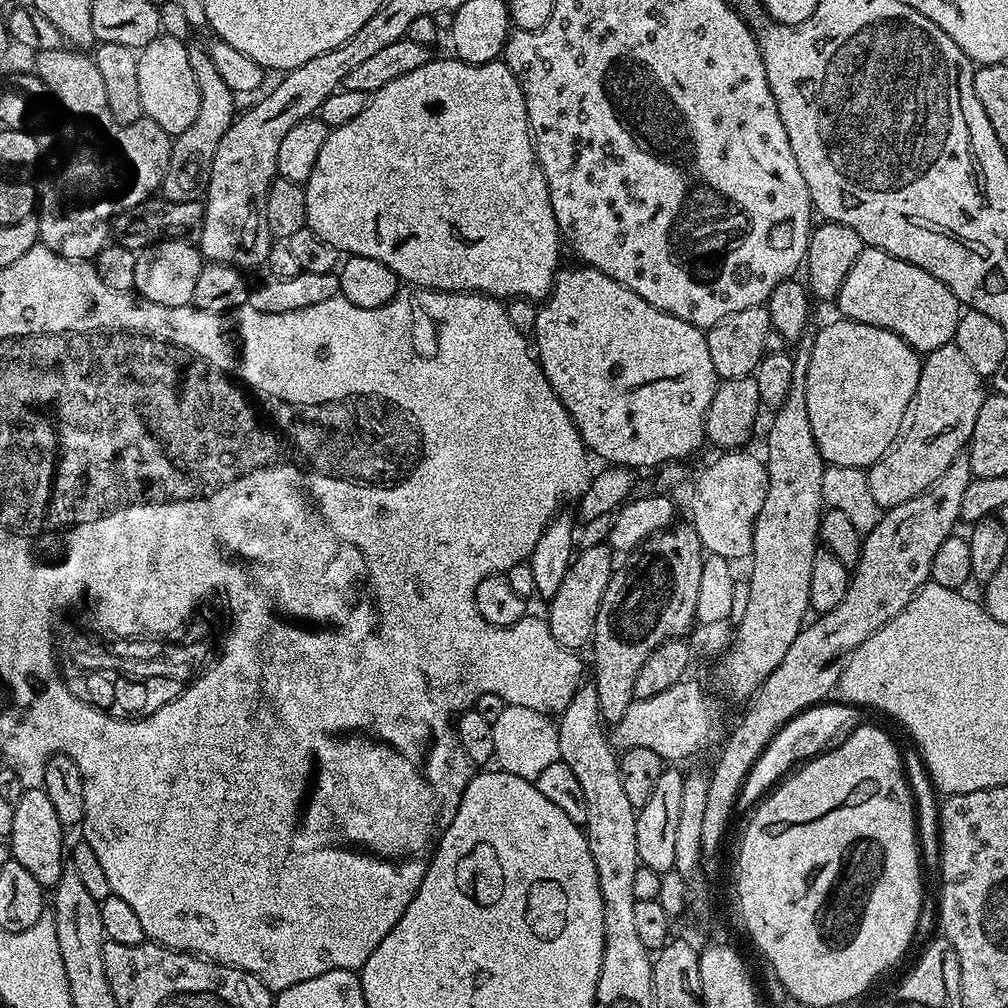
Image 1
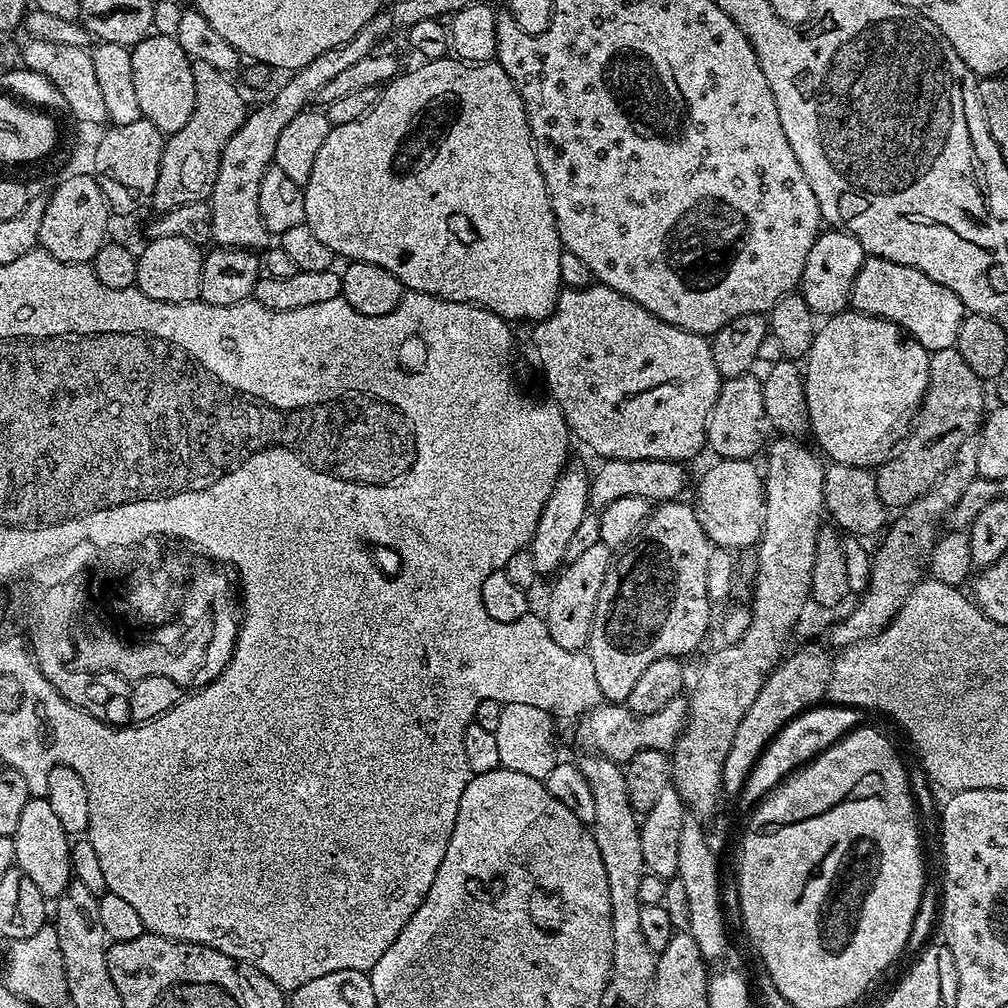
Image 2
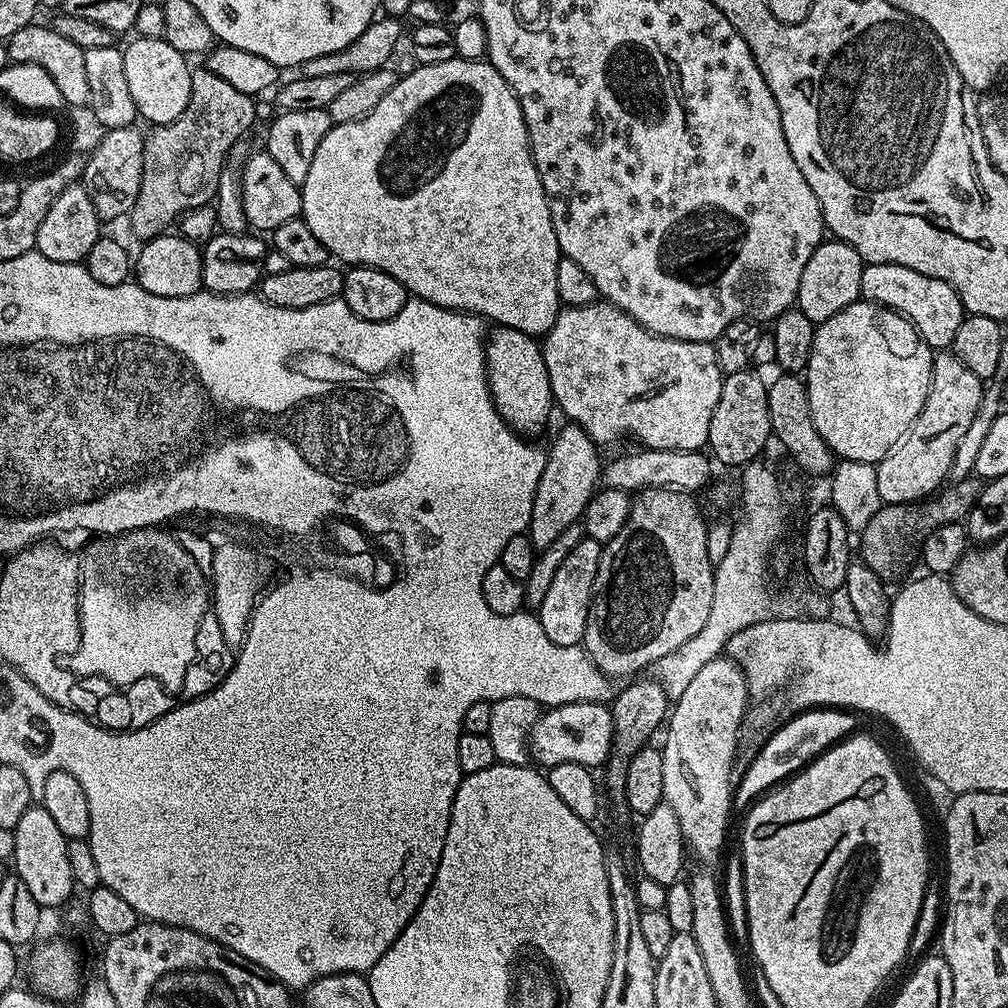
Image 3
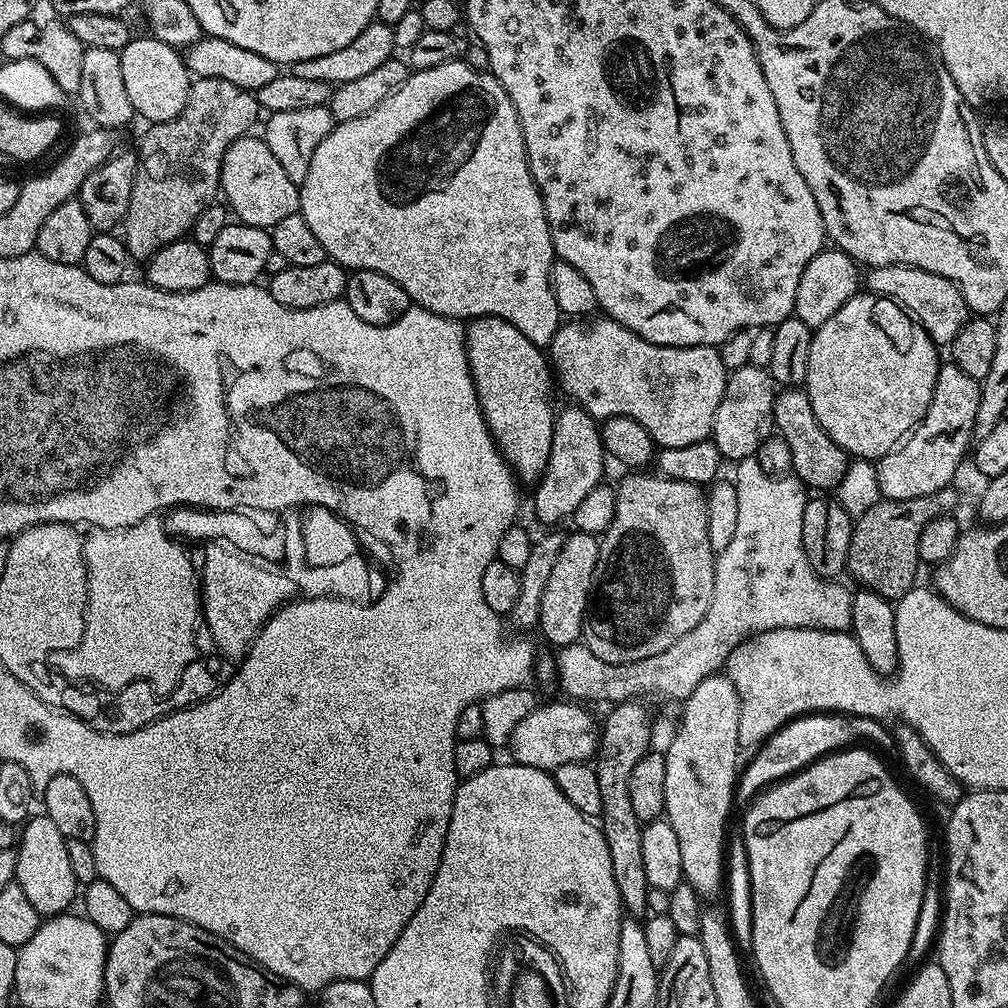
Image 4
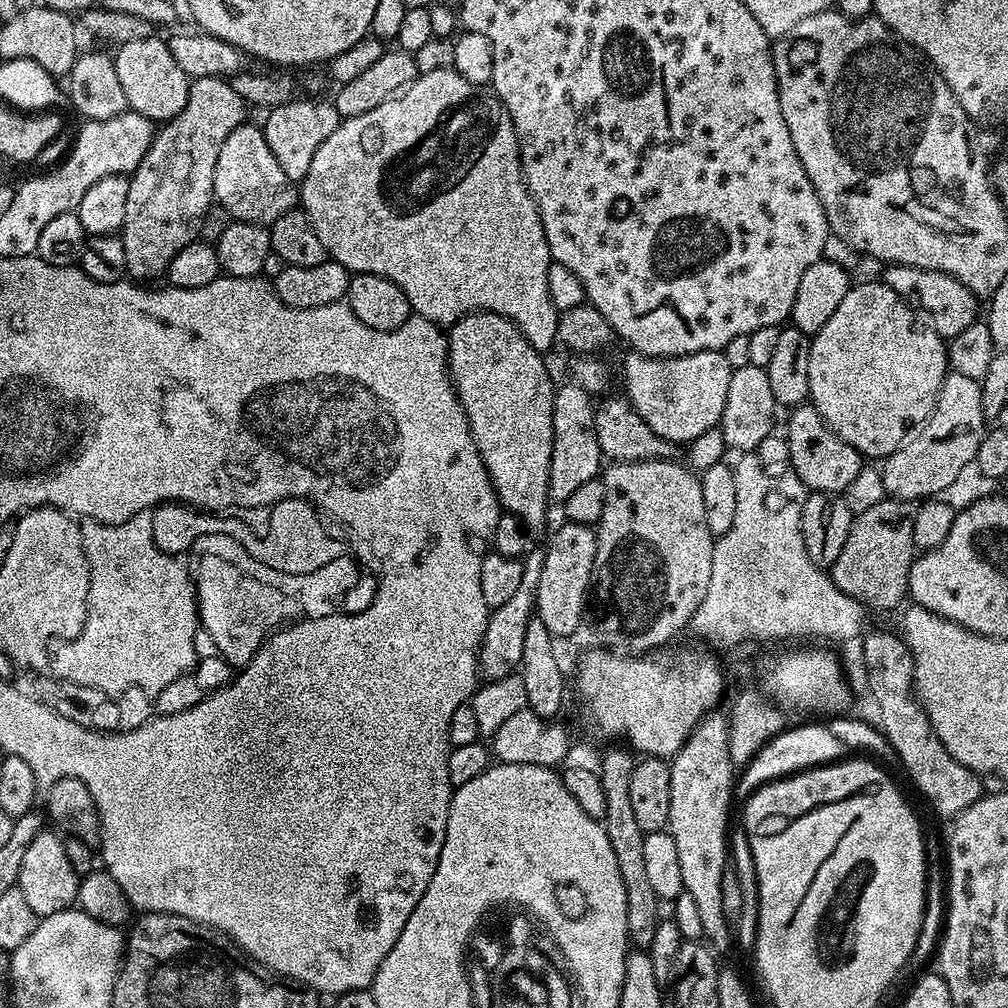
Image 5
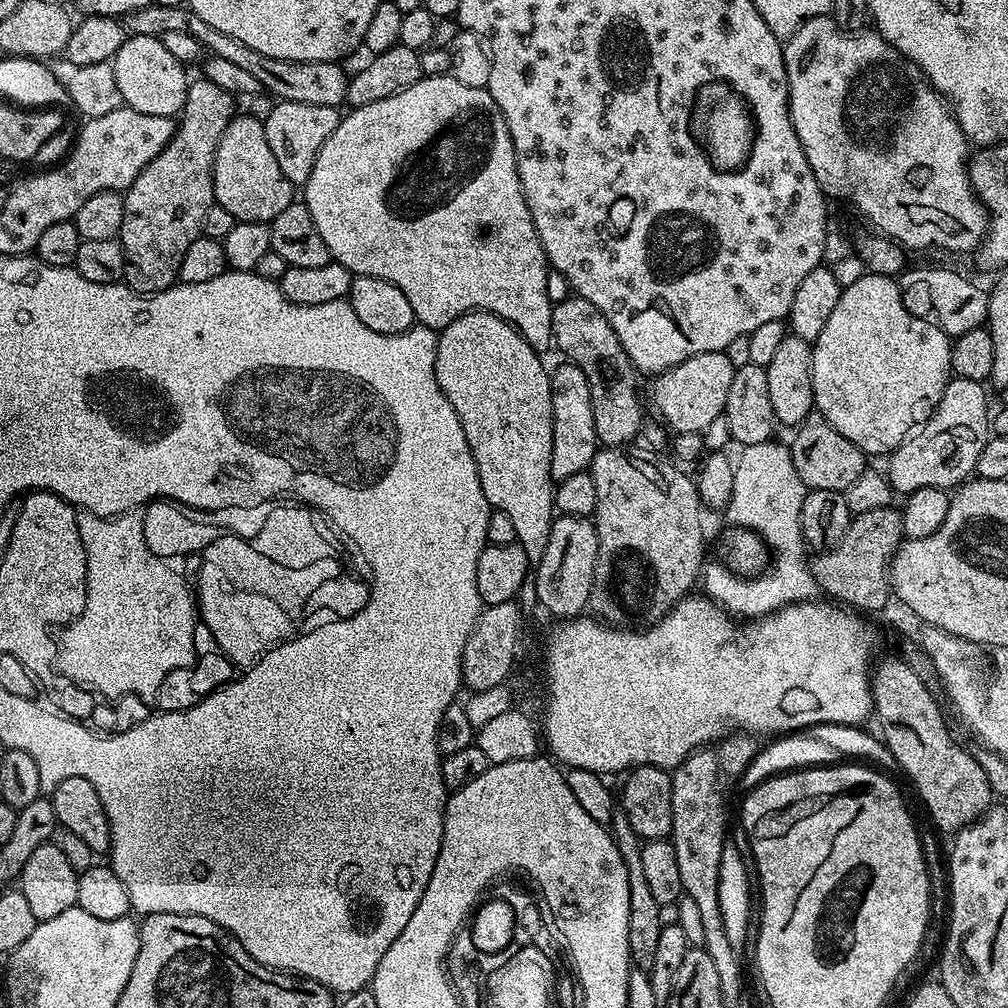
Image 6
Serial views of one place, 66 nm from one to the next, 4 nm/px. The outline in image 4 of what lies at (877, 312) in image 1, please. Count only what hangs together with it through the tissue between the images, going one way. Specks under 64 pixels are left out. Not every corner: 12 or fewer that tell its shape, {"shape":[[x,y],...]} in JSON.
{"shape":[[905,264],[871,269],[867,291],[899,304],[938,346],[970,319],[958,286]]}

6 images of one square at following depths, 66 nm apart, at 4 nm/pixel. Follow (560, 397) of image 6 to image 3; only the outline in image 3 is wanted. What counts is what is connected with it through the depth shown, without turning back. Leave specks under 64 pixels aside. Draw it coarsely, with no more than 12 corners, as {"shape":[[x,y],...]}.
{"shape":[[568,422],[547,449],[527,535],[538,550],[583,517],[601,449]]}

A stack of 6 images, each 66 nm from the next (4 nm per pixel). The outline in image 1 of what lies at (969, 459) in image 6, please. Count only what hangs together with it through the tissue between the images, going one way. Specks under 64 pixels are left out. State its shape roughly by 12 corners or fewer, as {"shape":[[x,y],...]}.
{"shape":[[953,342],[927,353],[910,419],[867,469],[902,506],[967,449],[986,380]]}

